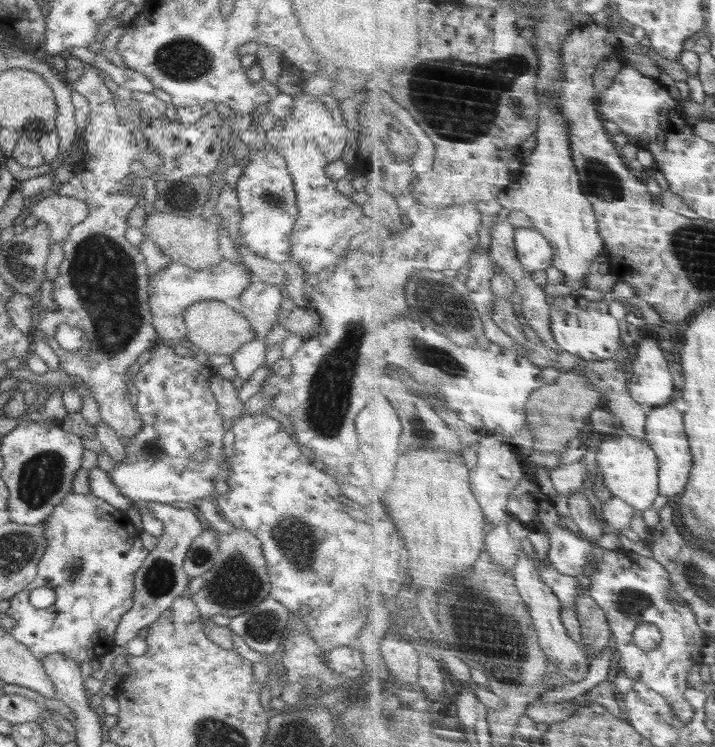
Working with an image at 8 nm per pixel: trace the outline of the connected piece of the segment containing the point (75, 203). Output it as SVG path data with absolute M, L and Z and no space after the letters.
M51 195L44 197L37 202L34 202L32 207L32 216L36 216L40 221L45 222L49 226L50 240L52 242L59 242L64 240L69 233L69 230L80 224L88 214L88 203L82 202L82 200L74 198L73 196L66 195Z

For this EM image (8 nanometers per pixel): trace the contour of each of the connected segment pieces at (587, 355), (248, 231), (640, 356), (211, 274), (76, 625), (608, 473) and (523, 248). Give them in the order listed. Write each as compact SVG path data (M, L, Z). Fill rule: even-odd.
M573 294L560 296L556 298L551 314L556 341L564 351L581 356L584 362L593 363L618 356L625 321L618 320L610 314L610 303L584 302L581 297L575 297Z
M270 145L263 150L252 150L247 160L248 164L242 162L243 172L235 188L241 212L239 235L251 253L286 266L291 258L289 236L299 213L295 186L286 169L286 160Z
M644 333L642 335L645 339L639 346L635 360L630 363L630 389L632 396L634 400L642 404L667 405L672 402L672 396L676 392L676 384L674 384L674 374L672 374L670 362L668 362L666 352L664 352L664 348L662 348L662 344L658 340L647 337Z
M223 262L208 266L204 270L194 270L180 263L167 264L152 278L149 278L150 313L152 327L164 343L185 344L187 337L184 311L202 301L238 301L244 289L251 283L251 272L245 263L241 265Z
M68 493L58 506L41 522L45 528L48 546L37 564L36 578L27 588L14 595L6 614L16 622L8 631L16 641L24 643L28 650L41 660L47 654L62 653L81 662L101 661L115 647L114 635L121 616L133 605L135 572L143 565L149 550L142 545L141 531L134 527L126 512L114 508L104 499L90 494ZM39 587L54 591L55 602L48 608L30 605L30 591Z
M623 431L604 441L597 454L603 480L614 496L623 498L640 512L655 506L656 499L661 495L661 460L648 440Z
M534 226L517 229L515 247L521 263L532 273L554 266L554 247L544 233Z

